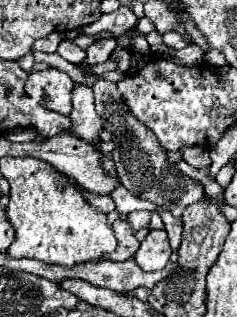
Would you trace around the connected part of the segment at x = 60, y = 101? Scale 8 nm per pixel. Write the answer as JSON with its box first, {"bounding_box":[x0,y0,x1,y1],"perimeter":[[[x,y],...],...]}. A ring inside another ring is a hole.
{"bounding_box":[26,69,74,115],"perimeter":[[[46,69],[30,73],[26,79],[26,93],[36,99],[42,107],[68,115],[72,111],[72,93],[74,81],[60,69]]]}

